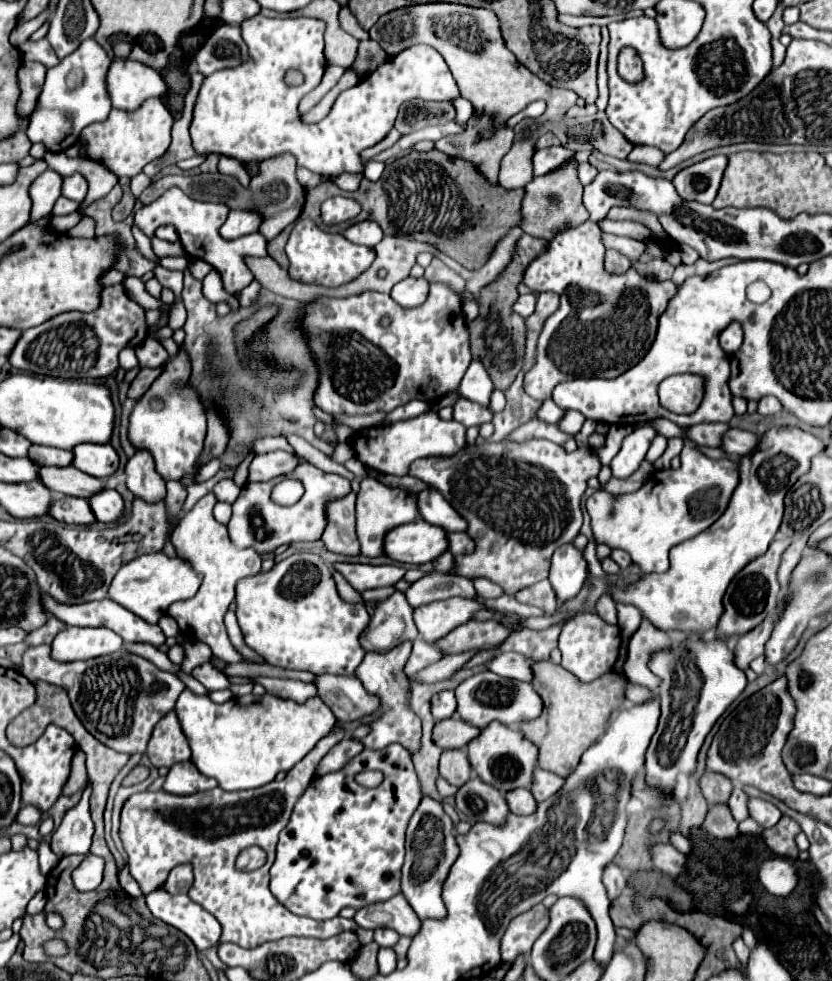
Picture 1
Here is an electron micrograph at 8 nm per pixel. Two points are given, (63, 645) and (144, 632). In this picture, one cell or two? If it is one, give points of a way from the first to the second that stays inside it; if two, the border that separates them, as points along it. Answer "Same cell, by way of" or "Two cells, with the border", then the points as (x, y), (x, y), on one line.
Two cells, with the border (68, 626), (84, 628), (107, 627), (107, 629), (112, 629), (115, 633), (117, 633), (117, 635), (120, 635), (125, 645)

